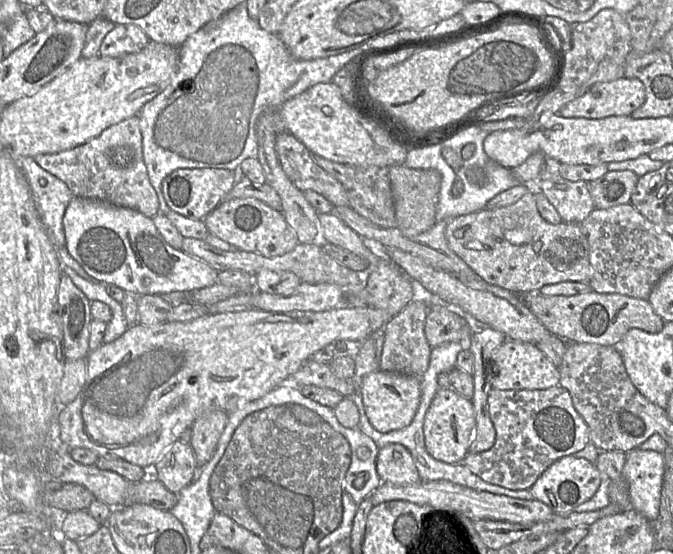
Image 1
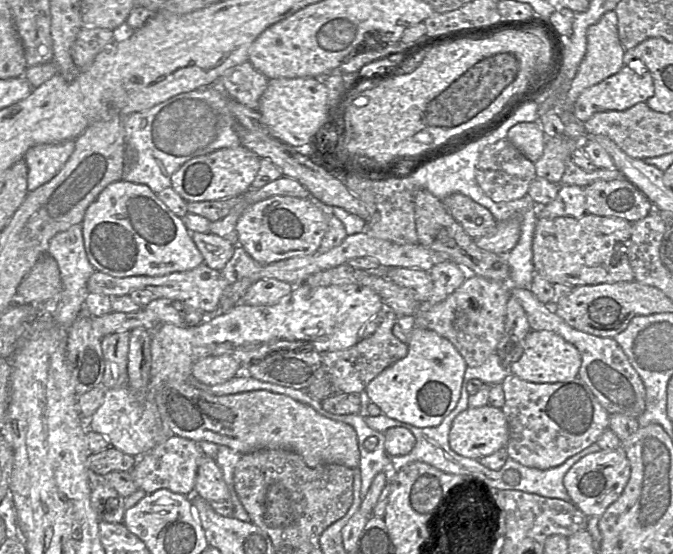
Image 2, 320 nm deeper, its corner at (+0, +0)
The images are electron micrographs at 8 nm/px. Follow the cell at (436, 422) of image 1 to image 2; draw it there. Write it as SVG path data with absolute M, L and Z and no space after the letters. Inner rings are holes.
M485 405L467 408L456 416L448 436L450 448L457 454L479 460L505 448L508 441L508 424L501 408Z

